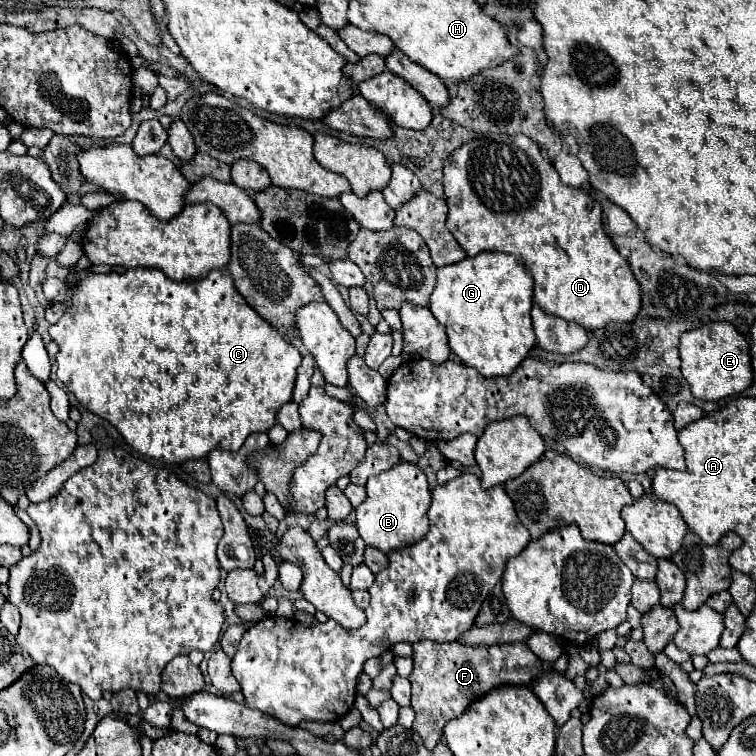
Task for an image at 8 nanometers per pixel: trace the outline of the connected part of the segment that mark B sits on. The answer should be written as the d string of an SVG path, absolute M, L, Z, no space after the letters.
M408 462L396 464L392 470L372 476L366 484L368 498L356 508L356 526L364 542L372 548L390 554L418 542L430 528L428 508L430 508L430 490L426 474Z

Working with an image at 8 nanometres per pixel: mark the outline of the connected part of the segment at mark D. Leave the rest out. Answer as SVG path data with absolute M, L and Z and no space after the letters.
M488 134L488 136L480 136L480 140L472 140L464 146L460 146L458 150L454 150L454 154L450 154L450 158L446 160L444 166L444 192L446 192L446 202L448 202L448 220L446 226L452 232L452 236L456 238L458 244L462 244L462 248L468 252L468 256L476 256L484 250L496 250L496 252L506 252L512 256L522 258L524 266L528 268L528 272L534 278L534 302L546 312L546 314L554 314L558 318L564 318L568 322L576 322L580 326L584 326L586 330L598 330L602 326L606 326L608 322L634 322L640 310L640 302L642 302L642 294L640 294L640 284L636 282L636 278L632 276L632 270L628 266L628 262L618 254L616 246L612 244L612 240L606 236L604 226L602 226L602 208L598 202L594 202L584 190L574 188L574 186L566 186L556 168L550 164L548 158L542 156L540 146L530 140L524 134L516 134L516 136L504 136L504 134Z

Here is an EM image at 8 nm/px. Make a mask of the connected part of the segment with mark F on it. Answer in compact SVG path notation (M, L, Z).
M420 640L414 644L414 670L408 676L412 684L412 710L416 712L414 718L414 732L420 734L426 748L434 748L442 740L442 728L448 720L454 716L462 716L462 712L478 698L488 694L494 688L500 686L530 686L530 682L542 672L542 660L524 644L524 642L512 642L512 644L496 644L496 646L464 646L458 642L432 642L432 640Z

